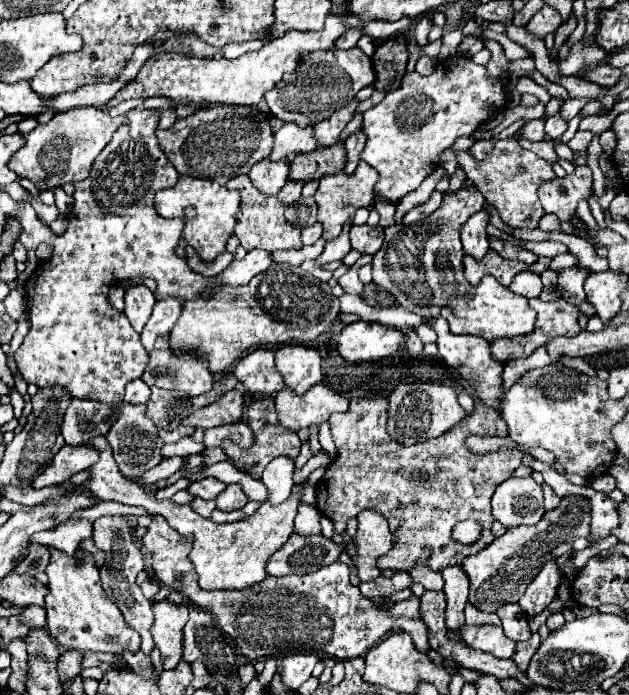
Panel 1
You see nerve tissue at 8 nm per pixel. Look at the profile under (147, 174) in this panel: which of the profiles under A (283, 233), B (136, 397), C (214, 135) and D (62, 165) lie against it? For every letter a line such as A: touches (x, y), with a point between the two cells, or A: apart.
A: touches (261, 249)
B: touches (128, 384)
C: touches (165, 153)
D: touches (101, 151)

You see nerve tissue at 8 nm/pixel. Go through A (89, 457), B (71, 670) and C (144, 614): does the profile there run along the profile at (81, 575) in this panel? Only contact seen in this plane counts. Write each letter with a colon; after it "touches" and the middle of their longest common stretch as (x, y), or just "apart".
A: apart
B: touches (72, 649)
C: touches (122, 615)

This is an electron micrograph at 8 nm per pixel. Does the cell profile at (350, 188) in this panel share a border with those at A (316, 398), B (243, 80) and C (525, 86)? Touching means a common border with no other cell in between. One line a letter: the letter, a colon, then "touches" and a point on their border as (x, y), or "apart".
A: apart
B: apart
C: apart

